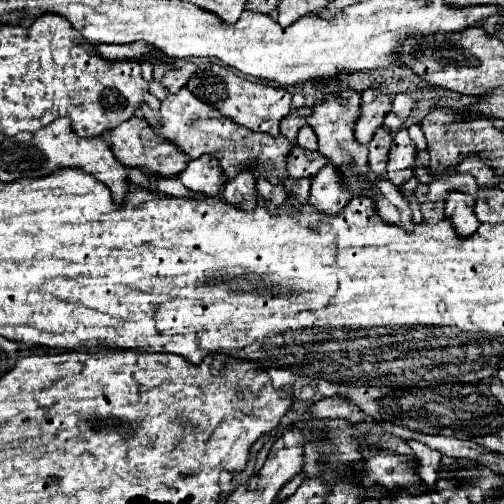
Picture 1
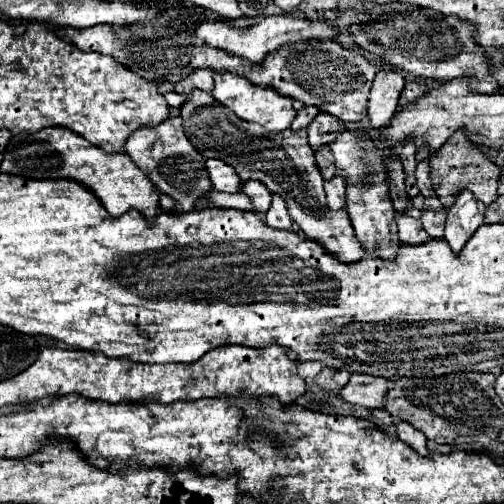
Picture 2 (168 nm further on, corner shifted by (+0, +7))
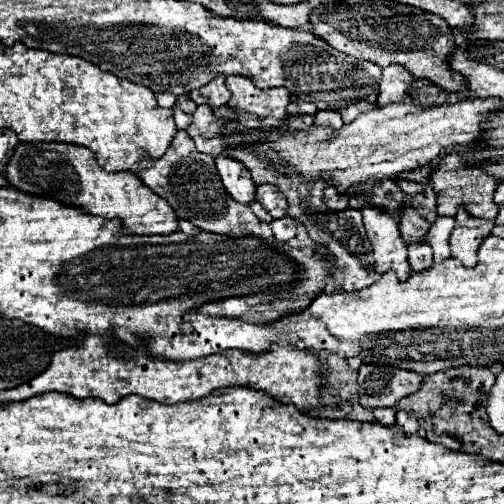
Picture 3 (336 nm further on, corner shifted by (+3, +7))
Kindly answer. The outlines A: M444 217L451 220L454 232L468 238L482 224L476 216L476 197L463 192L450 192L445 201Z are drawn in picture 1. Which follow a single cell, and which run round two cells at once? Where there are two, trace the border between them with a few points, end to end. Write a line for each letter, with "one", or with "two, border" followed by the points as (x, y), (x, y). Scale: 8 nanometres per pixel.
A: one

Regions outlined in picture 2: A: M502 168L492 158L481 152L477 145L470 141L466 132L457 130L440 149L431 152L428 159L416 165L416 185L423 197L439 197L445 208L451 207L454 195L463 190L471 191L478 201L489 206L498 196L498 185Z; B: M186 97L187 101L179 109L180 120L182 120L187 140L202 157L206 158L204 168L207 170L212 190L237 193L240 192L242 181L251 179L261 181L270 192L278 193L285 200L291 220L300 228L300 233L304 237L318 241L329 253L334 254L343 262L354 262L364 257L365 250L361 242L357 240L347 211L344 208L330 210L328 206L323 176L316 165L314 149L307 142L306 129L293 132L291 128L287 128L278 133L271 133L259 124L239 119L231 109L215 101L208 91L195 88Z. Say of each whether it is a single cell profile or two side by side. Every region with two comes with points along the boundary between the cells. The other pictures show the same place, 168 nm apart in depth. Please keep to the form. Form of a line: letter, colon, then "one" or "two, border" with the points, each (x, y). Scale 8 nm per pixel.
A: two, border (428, 158), (431, 182), (436, 195)
B: two, border (206, 158), (220, 158), (242, 180)

